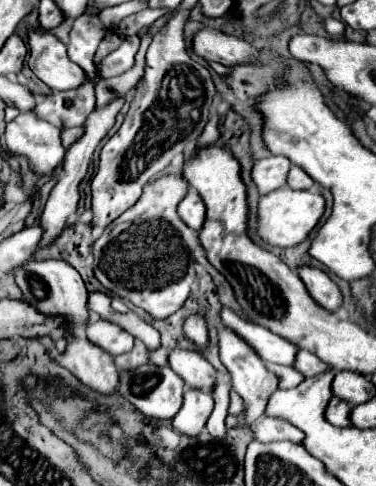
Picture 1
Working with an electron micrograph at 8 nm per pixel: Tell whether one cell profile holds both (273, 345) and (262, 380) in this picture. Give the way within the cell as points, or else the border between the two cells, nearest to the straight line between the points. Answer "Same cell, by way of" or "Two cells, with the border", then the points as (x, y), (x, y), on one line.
Two cells, with the border (222, 325), (228, 326), (231, 330), (237, 332), (245, 342), (249, 343), (249, 346), (252, 346), (257, 351), (257, 354), (266, 363)

